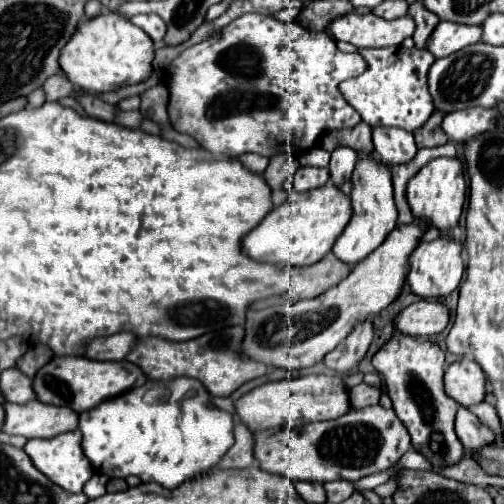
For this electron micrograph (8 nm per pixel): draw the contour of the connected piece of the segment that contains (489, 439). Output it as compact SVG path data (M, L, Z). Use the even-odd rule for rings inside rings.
M459 408L457 420L455 420L455 432L457 432L461 444L467 450L471 450L473 460L477 460L475 454L479 448L491 446L497 442L495 432L491 432L487 426L481 426L479 418L475 414L471 414L467 408Z

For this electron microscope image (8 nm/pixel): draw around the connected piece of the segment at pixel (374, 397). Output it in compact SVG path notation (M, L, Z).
M361 382L359 386L351 388L351 408L363 408L363 406L373 406L379 404L381 398L381 386L369 386L365 382Z

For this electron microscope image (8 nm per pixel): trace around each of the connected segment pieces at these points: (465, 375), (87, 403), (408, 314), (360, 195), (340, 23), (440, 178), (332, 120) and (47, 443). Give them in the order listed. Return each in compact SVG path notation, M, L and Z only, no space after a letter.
M461 358L445 368L445 392L459 406L473 406L485 400L485 374L475 360Z
M55 356L47 366L39 368L39 372L33 376L33 390L37 394L37 400L43 404L53 404L53 406L69 406L75 412L85 412L95 408L107 398L119 396L127 392L129 388L141 386L145 382L145 374L141 372L139 366L131 362L95 362L87 360L83 356Z
M419 300L403 308L393 320L393 330L405 336L423 336L429 338L445 330L449 322L449 310L441 302Z
M373 154L357 156L351 182L353 182L353 190L351 190L353 216L347 228L343 230L343 234L337 238L333 246L333 254L347 264L357 264L363 258L367 258L377 246L381 246L383 240L389 236L389 232L395 228L397 208L393 202L391 170L385 164L381 164Z
M345 14L333 20L329 28L337 40L351 42L357 48L385 48L399 46L405 38L413 36L415 22L411 16L381 20L373 14Z
M435 158L431 160L425 168L421 168L409 182L407 182L407 204L411 208L411 214L423 222L427 222L429 228L437 228L443 238L455 238L455 228L459 226L459 218L463 212L465 204L465 176L463 176L463 166L457 158Z
M243 14L221 32L185 48L169 64L167 112L171 126L177 132L189 134L201 148L215 154L239 158L241 154L253 152L271 158L277 152L277 144L289 134L301 150L309 150L321 134L329 130L353 128L361 122L355 108L351 108L341 96L339 84L359 76L365 68L367 62L363 56L337 50L335 42L325 32L311 32L299 24L285 24L275 16Z
M79 430L65 432L65 434L59 434L59 436L53 436L53 438L45 438L45 440L43 438L31 438L25 444L23 450L29 454L33 464L49 480L53 480L55 484L59 484L67 492L81 492L85 482L93 476L93 466L87 460L87 456L83 454L83 448L81 448L81 432Z

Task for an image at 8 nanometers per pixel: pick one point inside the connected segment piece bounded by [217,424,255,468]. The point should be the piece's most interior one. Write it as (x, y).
(240, 455)

